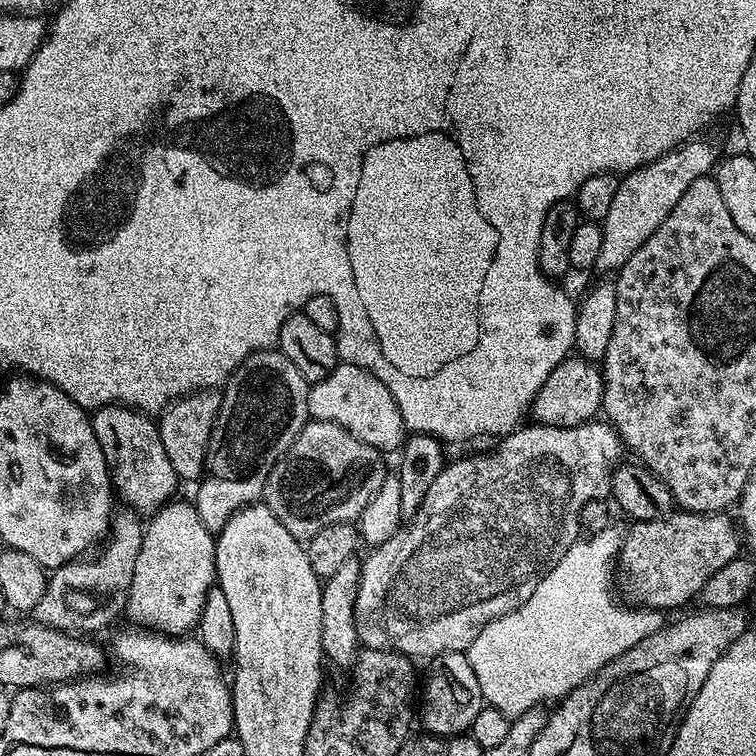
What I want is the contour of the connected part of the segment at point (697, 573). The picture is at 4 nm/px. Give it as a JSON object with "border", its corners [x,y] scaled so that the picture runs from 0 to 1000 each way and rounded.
{"border":[[[890,676],[888,683],[869,688],[844,688],[835,694],[832,704],[823,709],[820,734],[817,737],[817,772],[825,776],[829,792],[847,804],[880,807],[899,804],[909,794],[919,795],[929,775],[938,765],[955,754],[960,743],[974,739],[981,730],[981,705],[975,689],[958,677],[907,677]]]}

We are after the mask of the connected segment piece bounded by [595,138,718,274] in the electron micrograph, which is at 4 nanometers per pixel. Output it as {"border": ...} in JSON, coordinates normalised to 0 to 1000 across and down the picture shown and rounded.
{"border":[[[917,183],[888,196],[865,214],[840,222],[820,238],[817,257],[812,257],[812,267],[796,294],[799,313],[796,331],[791,335],[787,358],[813,361],[881,294],[881,283],[897,272],[897,262],[913,251],[913,245],[923,235],[938,231],[950,216],[947,196],[933,183]]]}

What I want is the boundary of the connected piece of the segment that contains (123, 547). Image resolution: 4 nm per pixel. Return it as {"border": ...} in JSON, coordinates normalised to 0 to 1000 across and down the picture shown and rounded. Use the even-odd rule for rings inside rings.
{"border":[[[173,675],[163,676],[155,676],[149,681],[146,708],[136,721],[139,725],[123,741],[111,741],[116,738],[94,741],[91,746],[83,746],[65,761],[61,780],[56,791],[50,791],[50,802],[45,802],[40,811],[46,824],[77,831],[81,836],[91,839],[127,839],[122,836],[135,835],[142,825],[151,824],[157,815],[161,815],[169,802],[169,787],[177,765],[177,742],[183,739],[183,728],[188,728],[190,710],[190,693],[187,684]]]}

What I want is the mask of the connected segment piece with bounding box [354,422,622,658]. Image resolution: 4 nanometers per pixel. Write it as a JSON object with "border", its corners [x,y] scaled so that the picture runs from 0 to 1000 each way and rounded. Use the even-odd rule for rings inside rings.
{"border":[[[779,558],[758,566],[739,566],[721,561],[700,560],[689,563],[681,571],[673,571],[660,583],[657,593],[640,598],[636,603],[614,603],[610,608],[589,612],[587,619],[574,632],[574,643],[563,648],[563,659],[558,659],[558,669],[545,684],[516,712],[516,717],[505,717],[491,726],[487,737],[480,737],[476,747],[476,774],[474,791],[468,796],[468,817],[471,819],[471,845],[481,857],[511,857],[520,862],[530,862],[541,870],[561,868],[570,870],[587,862],[618,864],[619,856],[632,844],[636,831],[657,820],[661,815],[675,812],[685,802],[706,786],[716,765],[729,754],[731,746],[741,739],[749,726],[762,714],[769,713],[767,676],[776,667],[803,657],[808,652],[807,632],[810,620],[821,612],[823,589],[815,567],[803,558]]]}

